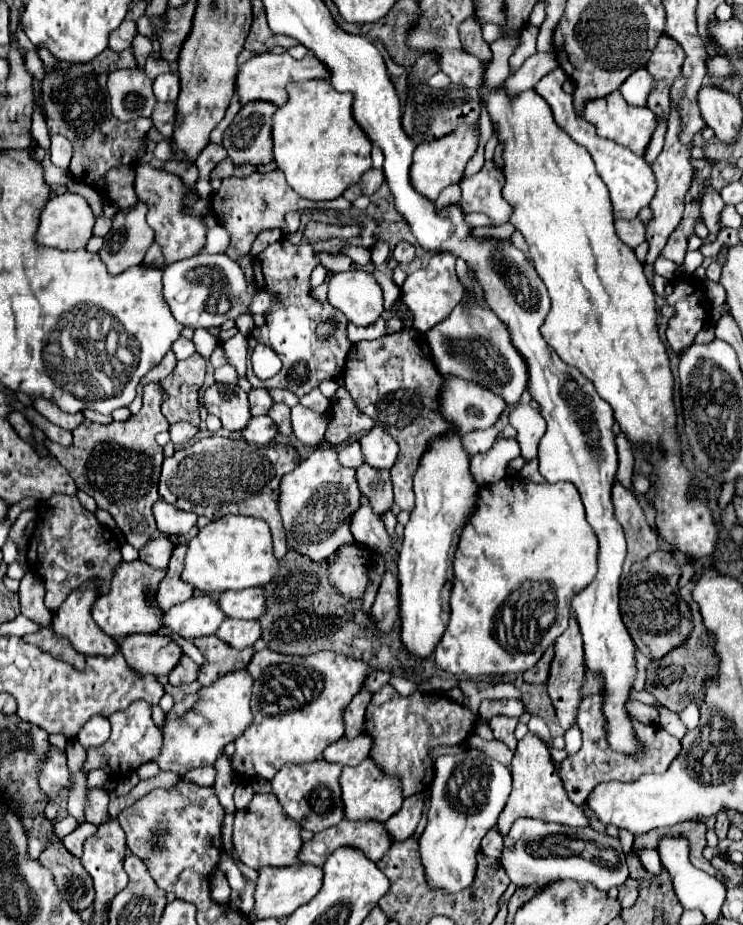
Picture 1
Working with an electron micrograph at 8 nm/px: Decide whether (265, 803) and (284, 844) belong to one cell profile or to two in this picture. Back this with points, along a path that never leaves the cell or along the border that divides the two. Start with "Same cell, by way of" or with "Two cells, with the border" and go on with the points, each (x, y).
Same cell, by way of (275, 825)

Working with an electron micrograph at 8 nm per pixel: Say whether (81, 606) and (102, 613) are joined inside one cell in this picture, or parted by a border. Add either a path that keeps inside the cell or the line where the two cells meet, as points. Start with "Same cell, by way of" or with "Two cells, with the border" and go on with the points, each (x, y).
Two cells, with the border (100, 595), (93, 605), (91, 615), (103, 633), (119, 641)

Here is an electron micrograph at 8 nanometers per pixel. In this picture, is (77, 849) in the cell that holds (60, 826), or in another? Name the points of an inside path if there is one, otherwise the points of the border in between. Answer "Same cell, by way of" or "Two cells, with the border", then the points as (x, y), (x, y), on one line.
Two cells, with the border (63, 840), (63, 837), (66, 837), (69, 833), (72, 833), (80, 824)

